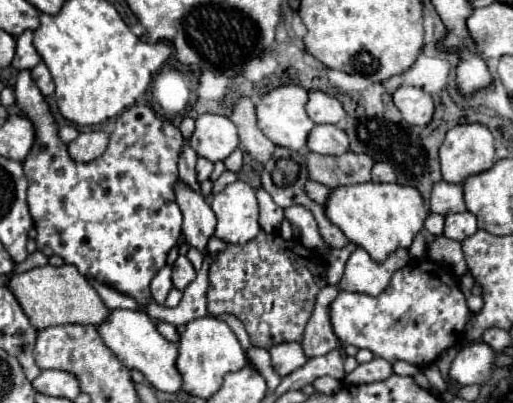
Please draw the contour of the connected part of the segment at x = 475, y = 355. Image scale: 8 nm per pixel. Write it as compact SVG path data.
M482 340L458 352L450 368L450 380L458 384L484 384L492 376L494 350Z

